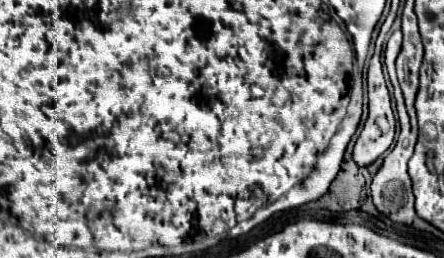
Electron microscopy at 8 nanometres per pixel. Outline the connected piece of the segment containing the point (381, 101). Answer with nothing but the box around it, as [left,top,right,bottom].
[353,53,395,165]

